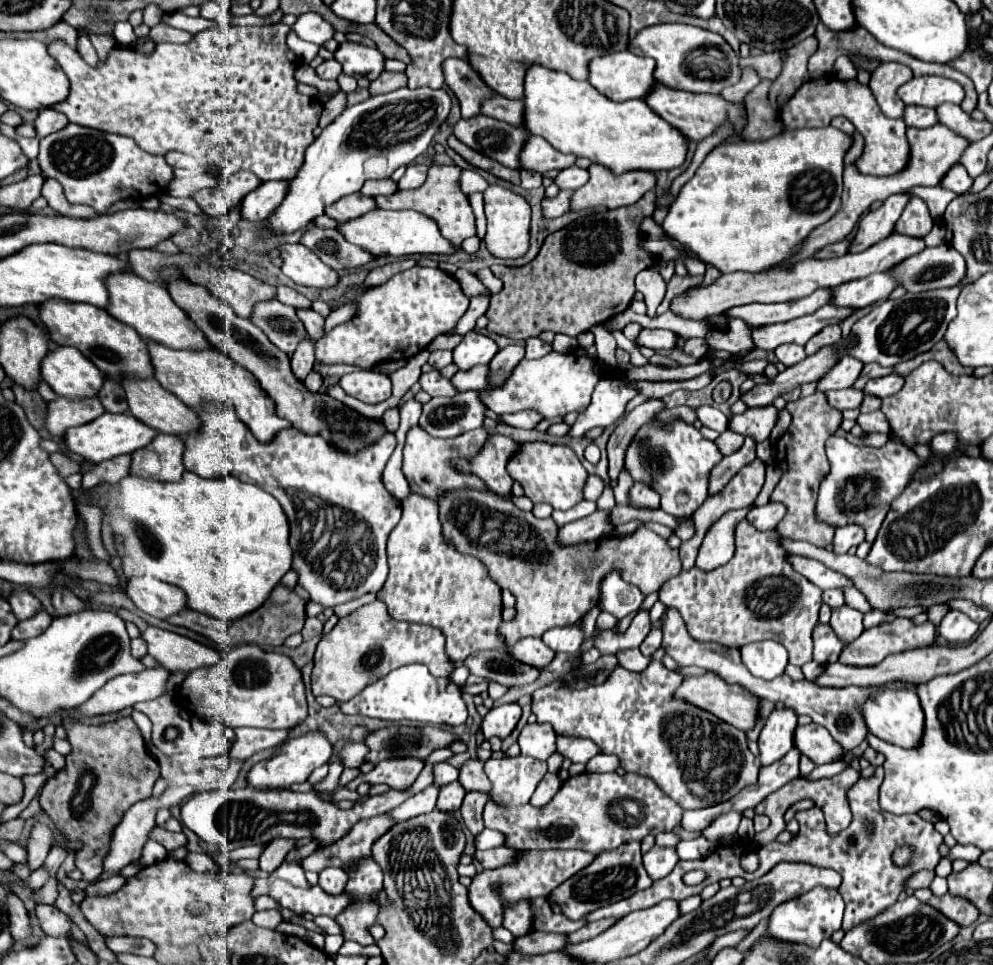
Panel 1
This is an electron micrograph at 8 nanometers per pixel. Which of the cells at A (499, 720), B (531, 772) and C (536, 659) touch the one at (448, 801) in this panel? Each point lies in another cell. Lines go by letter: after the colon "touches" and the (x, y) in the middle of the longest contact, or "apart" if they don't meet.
A: apart
B: apart
C: apart

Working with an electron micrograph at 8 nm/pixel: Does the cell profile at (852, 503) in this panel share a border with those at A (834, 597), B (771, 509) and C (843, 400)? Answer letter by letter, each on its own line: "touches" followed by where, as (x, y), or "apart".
A: apart
B: apart
C: apart

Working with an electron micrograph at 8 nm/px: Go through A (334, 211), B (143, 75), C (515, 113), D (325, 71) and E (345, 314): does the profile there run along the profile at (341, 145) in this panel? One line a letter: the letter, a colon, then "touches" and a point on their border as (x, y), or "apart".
A: touches (339, 199)
B: touches (298, 168)
C: apart
D: apart
E: apart

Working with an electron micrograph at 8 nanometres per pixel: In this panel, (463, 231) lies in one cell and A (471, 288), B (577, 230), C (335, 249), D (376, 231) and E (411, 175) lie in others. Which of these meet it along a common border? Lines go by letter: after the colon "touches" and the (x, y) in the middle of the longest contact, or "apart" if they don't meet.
A: apart
B: apart
C: apart
D: touches (427, 216)
E: touches (418, 186)

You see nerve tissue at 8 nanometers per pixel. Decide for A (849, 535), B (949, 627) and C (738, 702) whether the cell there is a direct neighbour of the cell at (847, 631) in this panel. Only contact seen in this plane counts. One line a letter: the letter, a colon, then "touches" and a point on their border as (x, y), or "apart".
A: apart
B: apart
C: apart

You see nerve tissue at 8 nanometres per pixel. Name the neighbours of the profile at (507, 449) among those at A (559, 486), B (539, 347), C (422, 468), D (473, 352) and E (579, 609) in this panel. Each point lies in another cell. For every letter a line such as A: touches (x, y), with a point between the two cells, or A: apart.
A: touches (508, 462)
B: apart
C: touches (469, 457)
D: apart
E: touches (495, 493)

